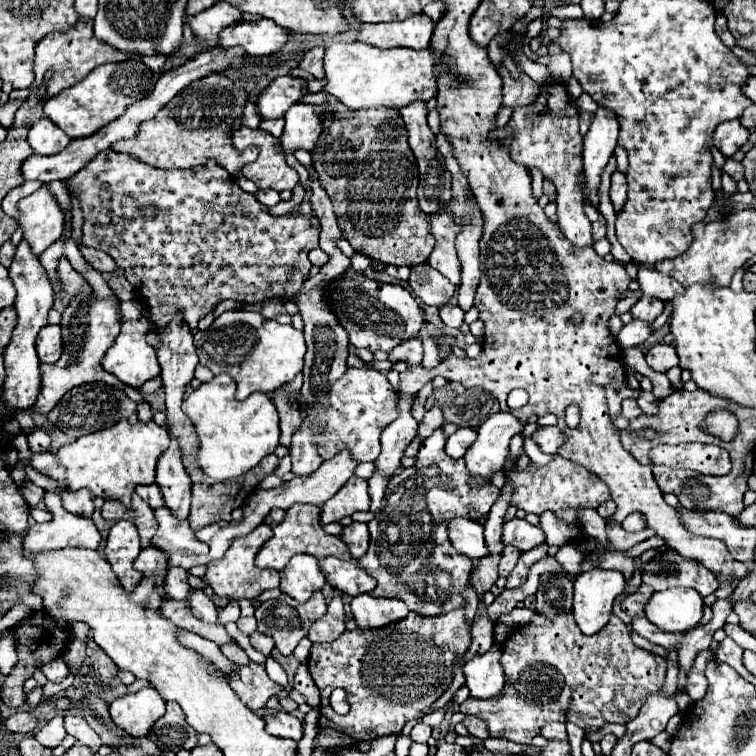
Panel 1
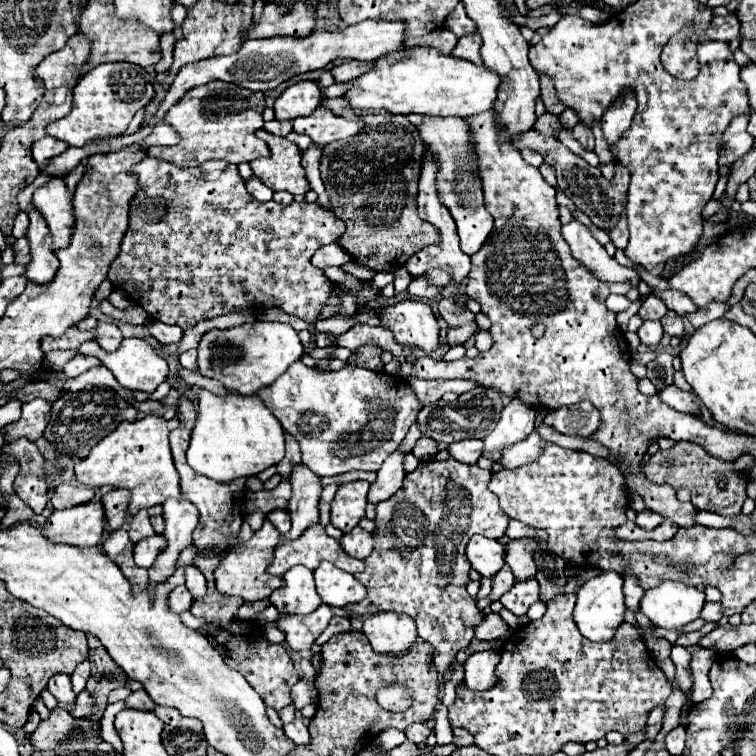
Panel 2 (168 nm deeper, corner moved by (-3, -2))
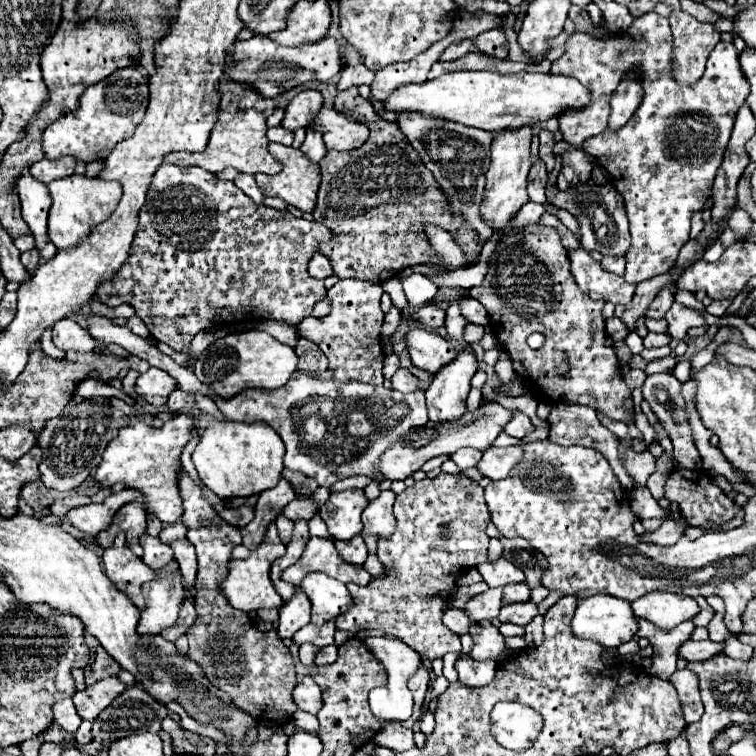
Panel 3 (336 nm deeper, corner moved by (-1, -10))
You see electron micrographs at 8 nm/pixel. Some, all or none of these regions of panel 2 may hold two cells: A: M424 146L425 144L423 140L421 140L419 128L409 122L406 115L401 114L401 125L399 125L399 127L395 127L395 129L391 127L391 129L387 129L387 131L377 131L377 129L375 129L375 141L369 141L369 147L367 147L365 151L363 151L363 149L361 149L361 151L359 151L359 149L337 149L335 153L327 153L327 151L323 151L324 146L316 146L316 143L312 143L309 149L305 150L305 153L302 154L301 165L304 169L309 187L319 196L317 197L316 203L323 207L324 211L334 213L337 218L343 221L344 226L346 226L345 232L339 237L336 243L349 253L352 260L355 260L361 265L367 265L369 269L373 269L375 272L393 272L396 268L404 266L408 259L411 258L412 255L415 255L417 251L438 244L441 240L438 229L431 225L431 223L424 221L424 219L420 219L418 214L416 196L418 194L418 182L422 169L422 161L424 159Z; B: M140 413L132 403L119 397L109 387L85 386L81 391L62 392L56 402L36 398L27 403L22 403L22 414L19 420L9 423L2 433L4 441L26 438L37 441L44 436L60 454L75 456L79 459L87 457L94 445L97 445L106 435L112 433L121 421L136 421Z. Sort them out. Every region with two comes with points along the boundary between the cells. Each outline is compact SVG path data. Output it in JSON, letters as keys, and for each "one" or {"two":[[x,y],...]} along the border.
{"A":{"two":[[323,151],[319,157],[318,169],[330,207],[334,212]]},"B":{"two":[[54,402],[50,417],[44,426],[43,435]]}}

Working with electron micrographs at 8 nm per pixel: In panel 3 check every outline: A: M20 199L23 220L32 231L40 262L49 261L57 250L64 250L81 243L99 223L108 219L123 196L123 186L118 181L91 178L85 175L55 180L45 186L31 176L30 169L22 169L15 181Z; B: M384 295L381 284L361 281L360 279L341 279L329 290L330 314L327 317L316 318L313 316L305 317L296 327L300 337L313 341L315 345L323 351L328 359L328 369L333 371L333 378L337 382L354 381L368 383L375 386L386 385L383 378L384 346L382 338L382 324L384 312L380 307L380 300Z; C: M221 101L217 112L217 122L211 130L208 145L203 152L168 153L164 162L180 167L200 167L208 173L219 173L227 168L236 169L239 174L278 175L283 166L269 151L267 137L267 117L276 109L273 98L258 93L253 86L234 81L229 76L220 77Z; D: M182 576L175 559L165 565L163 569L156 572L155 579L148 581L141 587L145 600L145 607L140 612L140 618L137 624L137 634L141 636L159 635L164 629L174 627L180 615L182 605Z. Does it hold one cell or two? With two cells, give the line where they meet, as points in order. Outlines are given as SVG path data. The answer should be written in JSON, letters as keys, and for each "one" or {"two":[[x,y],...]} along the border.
{"A":{"two":[[48,186],[47,190],[51,203],[47,212],[46,233],[47,238],[57,249]]},"B":"one","C":"one","D":"one"}

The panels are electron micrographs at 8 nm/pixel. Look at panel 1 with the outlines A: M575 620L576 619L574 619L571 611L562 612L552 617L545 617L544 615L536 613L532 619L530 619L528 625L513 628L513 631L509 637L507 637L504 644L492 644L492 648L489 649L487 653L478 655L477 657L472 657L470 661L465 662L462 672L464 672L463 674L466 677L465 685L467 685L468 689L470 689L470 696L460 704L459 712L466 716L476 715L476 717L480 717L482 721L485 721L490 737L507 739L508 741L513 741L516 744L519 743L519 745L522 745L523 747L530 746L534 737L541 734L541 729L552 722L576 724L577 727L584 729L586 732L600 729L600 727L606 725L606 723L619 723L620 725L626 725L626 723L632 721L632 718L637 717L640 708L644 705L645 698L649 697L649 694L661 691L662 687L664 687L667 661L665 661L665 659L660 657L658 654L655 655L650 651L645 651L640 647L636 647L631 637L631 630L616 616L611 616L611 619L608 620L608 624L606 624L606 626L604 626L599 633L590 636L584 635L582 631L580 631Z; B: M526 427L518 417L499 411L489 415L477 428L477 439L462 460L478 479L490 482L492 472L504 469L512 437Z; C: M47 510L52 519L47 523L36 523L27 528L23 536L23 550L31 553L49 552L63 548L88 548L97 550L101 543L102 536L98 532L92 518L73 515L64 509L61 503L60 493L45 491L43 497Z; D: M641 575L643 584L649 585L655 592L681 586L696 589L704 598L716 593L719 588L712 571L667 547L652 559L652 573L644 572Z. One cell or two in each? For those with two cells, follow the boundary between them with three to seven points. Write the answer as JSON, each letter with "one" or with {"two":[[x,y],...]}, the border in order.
{"A":{"two":[[502,645],[499,662],[504,676],[503,686],[490,698],[470,696]]},"B":"one","C":"one","D":"one"}

